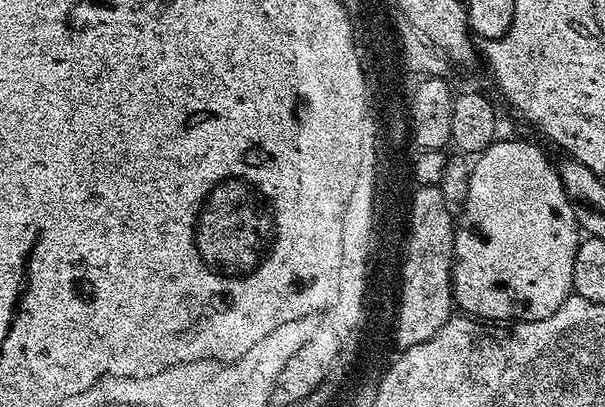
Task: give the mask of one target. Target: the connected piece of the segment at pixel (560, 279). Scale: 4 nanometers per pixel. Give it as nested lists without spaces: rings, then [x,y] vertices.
[[[499,138],[473,160],[468,201],[456,223],[453,280],[457,310],[482,321],[527,323],[552,317],[574,290],[572,265],[579,242],[574,204],[566,196],[557,166],[534,143]]]

